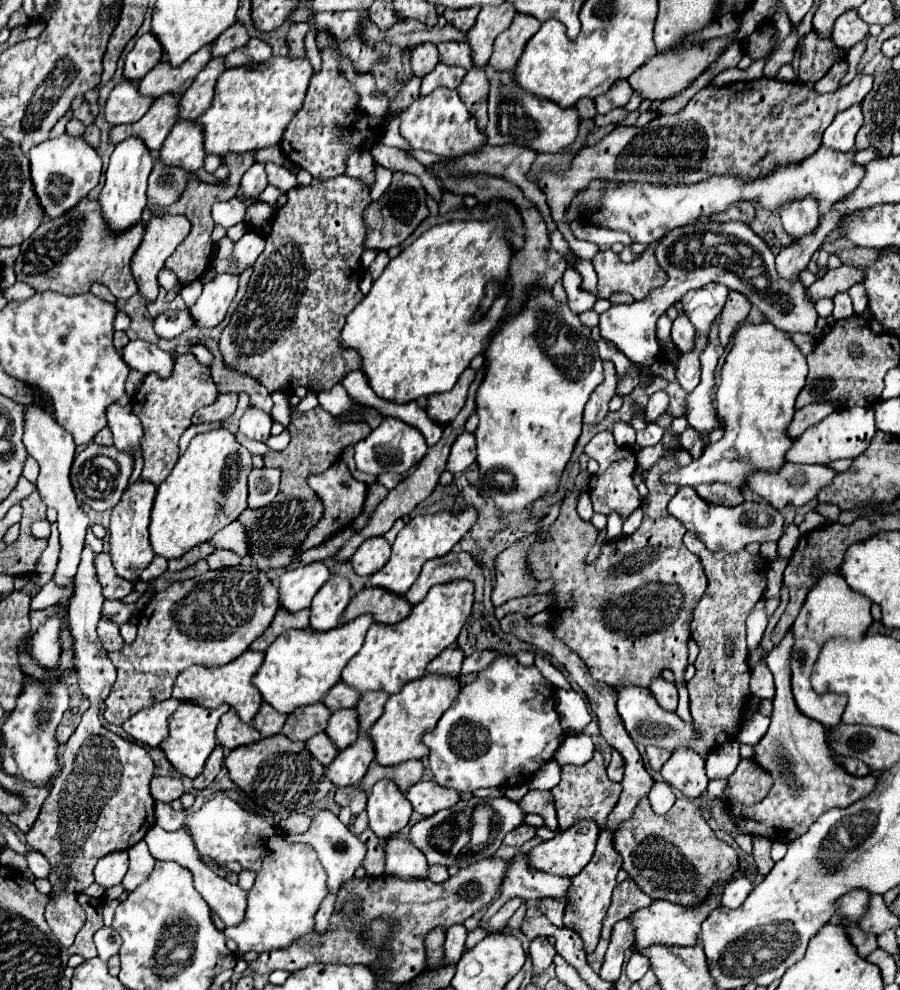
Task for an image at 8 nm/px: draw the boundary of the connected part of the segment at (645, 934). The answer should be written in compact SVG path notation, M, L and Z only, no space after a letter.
M718 884L712 890L712 896L708 898L708 904L700 904L700 908L680 908L678 904L666 902L666 900L656 900L646 908L640 908L638 912L632 912L626 920L634 926L634 950L644 950L650 948L654 944L662 944L662 946L692 946L698 940L698 932L700 932L700 924L706 920L708 912L714 910L716 906L720 906L720 892L722 892L724 884Z

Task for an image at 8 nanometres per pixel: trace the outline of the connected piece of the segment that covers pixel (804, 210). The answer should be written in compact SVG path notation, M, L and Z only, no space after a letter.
M812 198L796 200L796 204L788 204L788 208L780 210L782 226L792 236L792 240L800 240L802 236L812 234L820 224L820 214L816 202Z

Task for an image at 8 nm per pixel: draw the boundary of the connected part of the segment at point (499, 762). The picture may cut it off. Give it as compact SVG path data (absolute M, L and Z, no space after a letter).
M500 656L478 678L464 684L454 704L442 714L436 728L424 736L430 748L434 780L458 792L490 786L518 786L548 760L564 740L552 684L536 666L524 668L514 656Z

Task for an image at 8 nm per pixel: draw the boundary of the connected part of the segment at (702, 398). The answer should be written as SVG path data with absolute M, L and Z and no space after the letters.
M712 342L702 352L700 362L702 362L702 378L700 378L700 384L696 386L696 390L692 390L688 394L686 418L688 418L690 426L704 430L704 432L710 432L714 428L720 428L720 420L718 420L716 410L712 406L714 368L716 368L716 362L718 362L718 352L716 352L716 346Z

